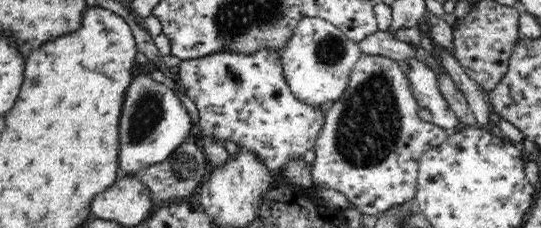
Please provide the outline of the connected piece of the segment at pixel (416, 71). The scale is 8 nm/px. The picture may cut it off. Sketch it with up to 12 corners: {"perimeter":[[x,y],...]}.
{"perimeter":[[419,59],[397,66],[432,122],[453,129],[458,117],[439,90],[438,71]]}

